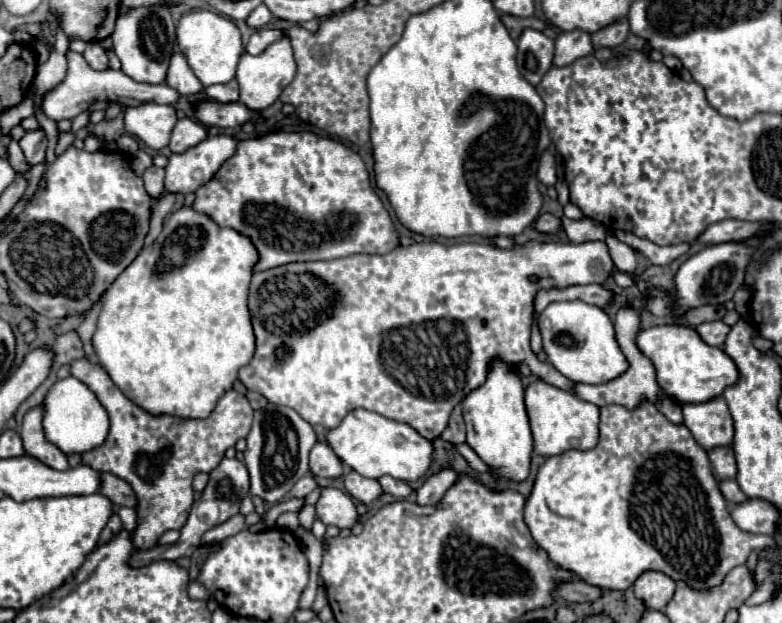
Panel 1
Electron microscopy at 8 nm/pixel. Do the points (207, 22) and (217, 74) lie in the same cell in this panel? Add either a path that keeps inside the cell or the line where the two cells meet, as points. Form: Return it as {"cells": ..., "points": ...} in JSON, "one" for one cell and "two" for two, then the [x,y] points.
{"cells":"one","points":[[213,65]]}

